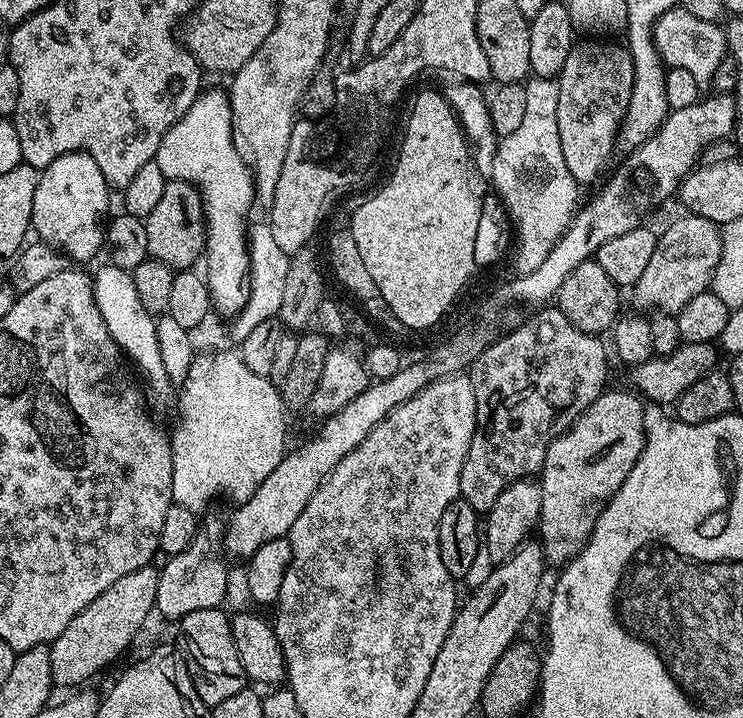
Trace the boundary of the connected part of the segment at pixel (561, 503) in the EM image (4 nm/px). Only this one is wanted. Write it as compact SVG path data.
M601 392L600 397L561 436L550 442L550 450L546 450L544 464L538 473L538 483L542 490L538 543L544 547L544 558L549 565L567 564L588 545L604 505L620 489L622 482L626 482L626 474L634 470L634 462L638 462L638 458L644 454L645 405L639 395L628 392Z

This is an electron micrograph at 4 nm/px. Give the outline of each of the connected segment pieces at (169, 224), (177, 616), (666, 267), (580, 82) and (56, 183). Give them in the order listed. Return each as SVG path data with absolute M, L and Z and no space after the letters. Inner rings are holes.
M181 180L165 183L162 198L154 205L154 210L143 217L146 226L146 246L149 257L158 262L166 262L174 270L188 270L204 255L204 205L200 203L200 191L192 184Z
M207 516L199 521L196 537L190 546L186 546L182 554L167 557L160 568L155 611L172 622L179 622L186 614L194 614L194 610L219 608L228 596L228 568L224 565L225 521L221 517L219 520L216 516Z
M683 214L668 229L657 235L654 255L646 266L642 278L631 289L632 300L637 309L652 308L656 312L675 314L698 294L709 291L712 275L722 254L720 228L701 216Z
M608 38L582 40L581 44L580 41L573 43L570 54L566 54L556 85L562 156L577 185L585 186L605 175L608 159L612 151L617 151L620 123L624 120L626 106L630 106L630 90L634 86L634 62L623 43L611 44Z
M67 152L40 172L40 181L34 190L34 210L31 231L43 243L56 249L72 262L92 260L105 247L104 233L110 189L98 162L85 152Z

